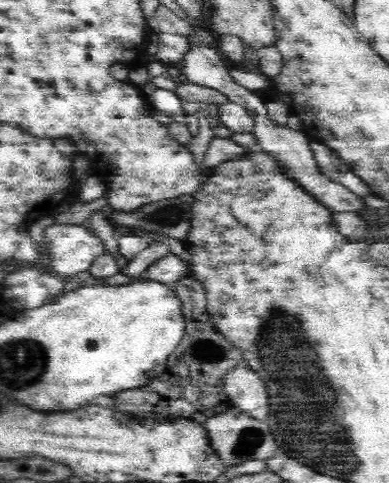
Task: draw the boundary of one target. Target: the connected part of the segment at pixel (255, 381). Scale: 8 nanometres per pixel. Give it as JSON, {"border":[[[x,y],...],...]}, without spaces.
{"border":[[[236,367],[223,377],[223,392],[228,398],[230,407],[240,410],[250,418],[266,421],[270,414],[270,403],[267,398],[266,385],[250,367]]]}

